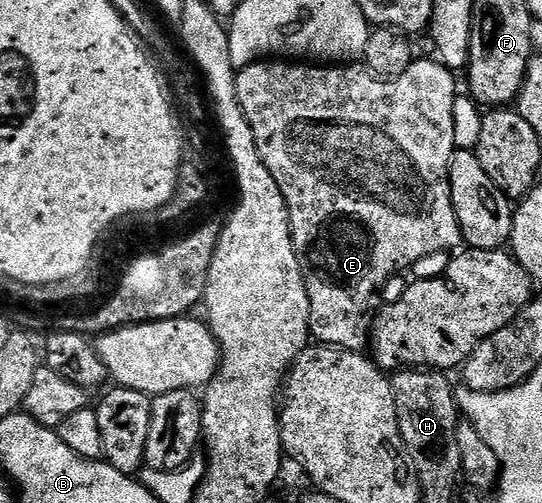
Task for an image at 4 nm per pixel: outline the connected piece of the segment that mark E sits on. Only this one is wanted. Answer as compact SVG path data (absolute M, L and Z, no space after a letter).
M416 58L410 65L409 69L405 69L405 73L401 73L401 77L396 79L382 80L371 74L363 65L296 65L291 61L260 61L257 63L251 63L247 67L242 68L236 74L235 88L237 89L237 97L239 98L239 104L241 109L245 109L245 117L249 121L249 125L253 129L253 137L257 141L257 149L261 153L261 161L265 165L265 169L269 169L269 173L273 173L273 181L277 181L279 191L285 197L285 205L287 206L287 212L291 218L291 236L293 237L293 245L295 246L295 252L297 253L297 261L301 265L301 273L303 274L303 280L307 286L307 292L309 293L309 305L311 306L311 337L316 344L333 347L340 351L358 351L362 352L369 343L369 316L372 314L371 302L375 299L375 294L394 277L395 271L403 271L406 267L411 267L414 263L419 263L422 259L427 259L430 255L439 255L442 251L454 252L456 249L464 246L463 234L459 228L459 222L457 221L457 213L453 209L453 201L451 200L451 186L449 185L449 165L451 159L456 153L454 143L454 117L453 107L454 101L457 96L457 90L455 90L456 76L452 72L448 71L442 63L431 59L419 59Z

